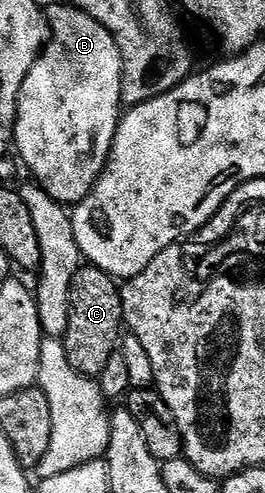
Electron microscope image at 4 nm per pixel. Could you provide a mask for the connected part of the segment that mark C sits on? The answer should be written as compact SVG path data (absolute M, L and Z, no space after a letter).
M92 264L82 265L72 279L72 312L69 315L68 328L61 339L69 364L88 378L98 379L106 369L111 354L118 349L121 340L119 330L124 325L125 317L120 289L114 277Z

